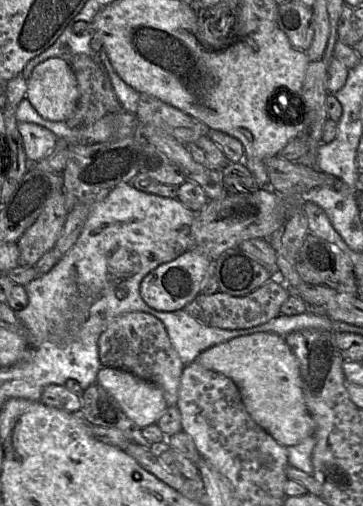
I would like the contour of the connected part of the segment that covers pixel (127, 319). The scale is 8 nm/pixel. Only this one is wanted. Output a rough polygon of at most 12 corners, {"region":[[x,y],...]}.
{"region":[[122,314],[101,334],[103,366],[128,371],[177,406],[186,365],[165,326]]}

